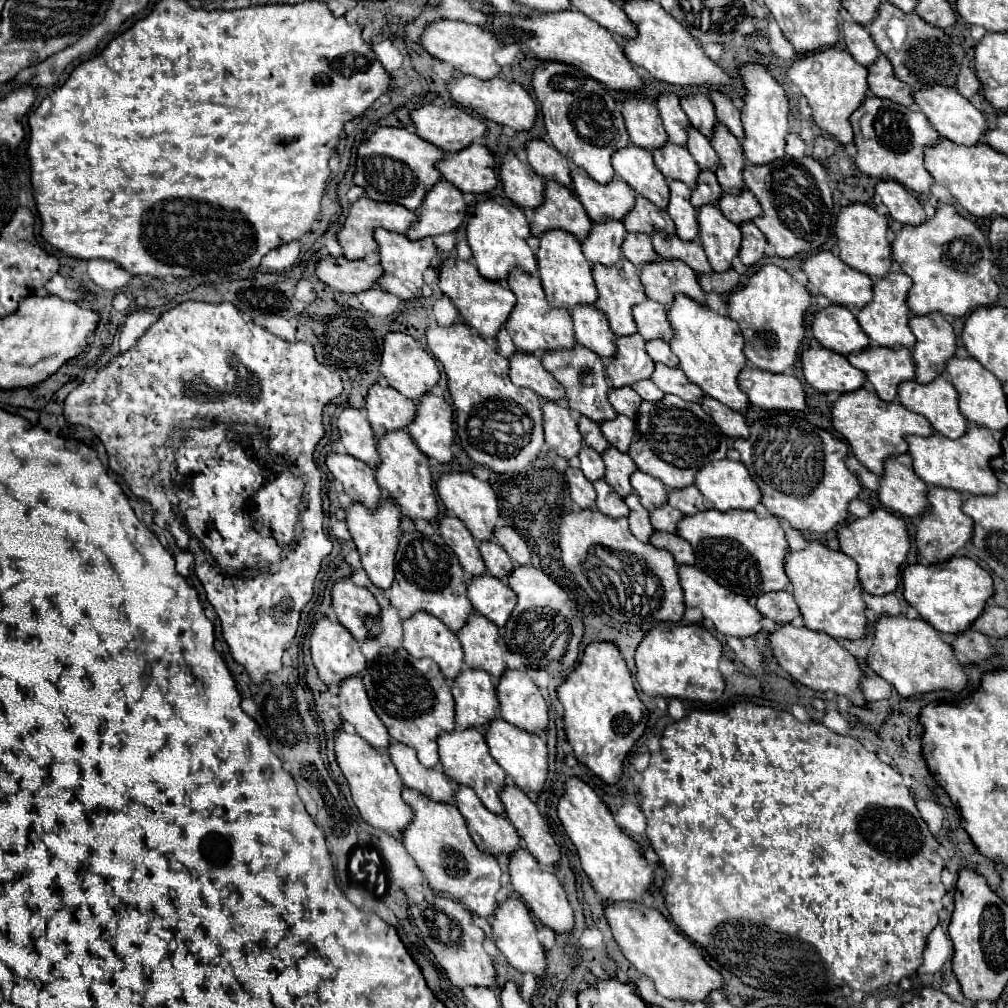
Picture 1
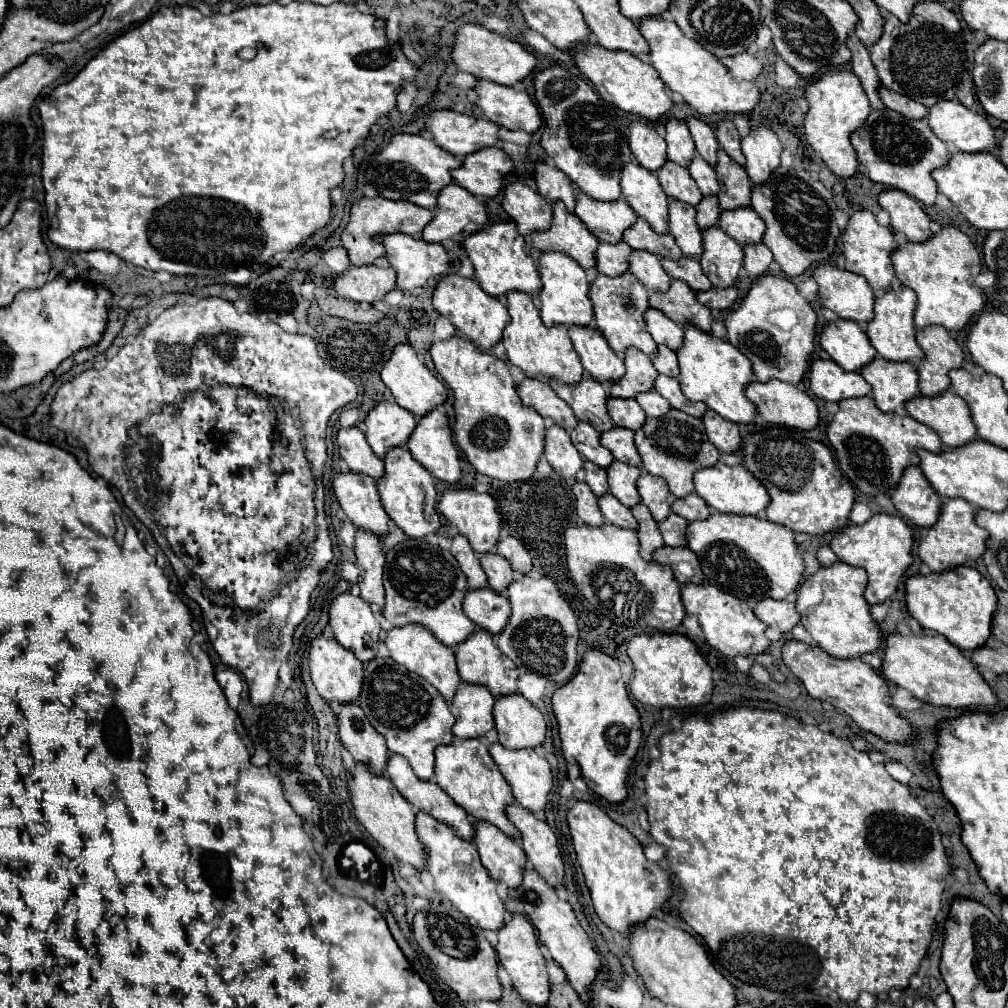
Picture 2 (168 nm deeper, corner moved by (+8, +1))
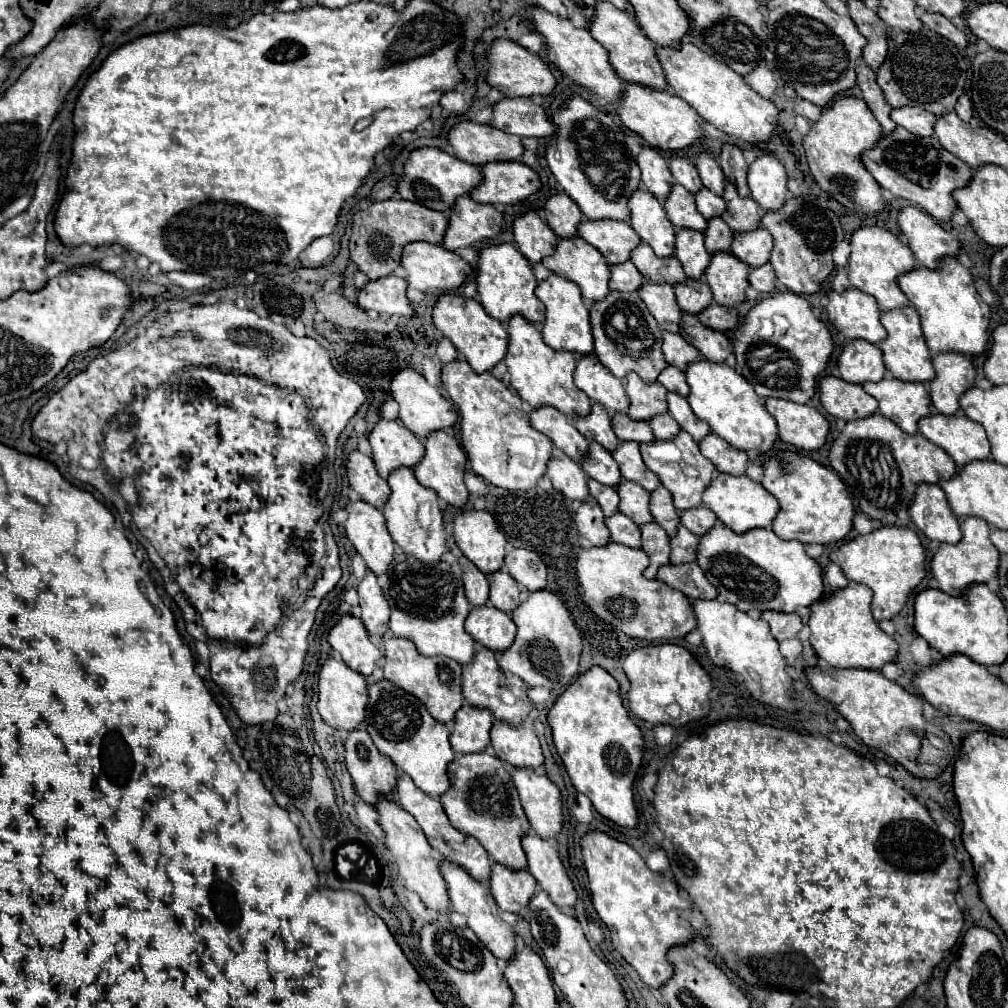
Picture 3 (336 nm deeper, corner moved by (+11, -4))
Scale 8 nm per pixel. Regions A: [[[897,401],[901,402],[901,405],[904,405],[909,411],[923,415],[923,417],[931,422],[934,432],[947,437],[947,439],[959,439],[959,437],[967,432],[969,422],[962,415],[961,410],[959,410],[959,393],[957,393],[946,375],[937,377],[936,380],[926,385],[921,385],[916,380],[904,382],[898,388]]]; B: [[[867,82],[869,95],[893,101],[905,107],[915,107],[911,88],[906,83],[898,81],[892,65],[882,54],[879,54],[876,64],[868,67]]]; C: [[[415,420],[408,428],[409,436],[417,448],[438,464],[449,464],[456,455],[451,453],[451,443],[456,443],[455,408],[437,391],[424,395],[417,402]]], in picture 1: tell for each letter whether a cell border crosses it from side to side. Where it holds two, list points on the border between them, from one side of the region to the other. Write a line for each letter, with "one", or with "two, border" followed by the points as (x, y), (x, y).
A: one
B: one
C: one

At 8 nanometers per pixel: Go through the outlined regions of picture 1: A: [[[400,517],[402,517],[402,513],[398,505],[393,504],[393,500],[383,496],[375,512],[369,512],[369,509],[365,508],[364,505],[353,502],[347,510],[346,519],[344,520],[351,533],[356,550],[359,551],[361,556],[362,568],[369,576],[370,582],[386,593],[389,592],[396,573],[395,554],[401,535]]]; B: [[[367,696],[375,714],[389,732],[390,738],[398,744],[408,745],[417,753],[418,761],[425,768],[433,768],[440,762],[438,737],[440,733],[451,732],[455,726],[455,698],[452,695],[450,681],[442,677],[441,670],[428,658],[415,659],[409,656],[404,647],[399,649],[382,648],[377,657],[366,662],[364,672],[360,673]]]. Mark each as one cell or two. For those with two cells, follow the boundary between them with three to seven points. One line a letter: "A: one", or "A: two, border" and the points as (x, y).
A: one
B: one

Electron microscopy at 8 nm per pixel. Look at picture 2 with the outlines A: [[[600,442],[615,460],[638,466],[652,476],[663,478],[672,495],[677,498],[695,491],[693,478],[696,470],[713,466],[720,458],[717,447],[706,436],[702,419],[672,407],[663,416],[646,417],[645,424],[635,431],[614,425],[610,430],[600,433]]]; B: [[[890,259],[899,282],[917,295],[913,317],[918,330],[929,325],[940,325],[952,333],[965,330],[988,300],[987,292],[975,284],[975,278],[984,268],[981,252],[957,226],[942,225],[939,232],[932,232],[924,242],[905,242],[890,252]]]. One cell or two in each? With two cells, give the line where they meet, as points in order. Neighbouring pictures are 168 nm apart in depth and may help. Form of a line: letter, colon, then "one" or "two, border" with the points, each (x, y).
A: two, border (634, 431), (633, 442), (638, 453), (640, 466)
B: one

